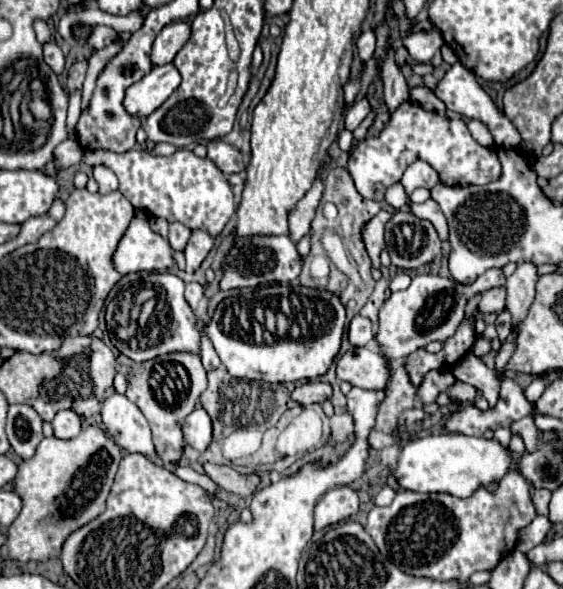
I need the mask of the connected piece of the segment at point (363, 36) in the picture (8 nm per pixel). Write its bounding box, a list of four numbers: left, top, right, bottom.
[356,29,376,61]

